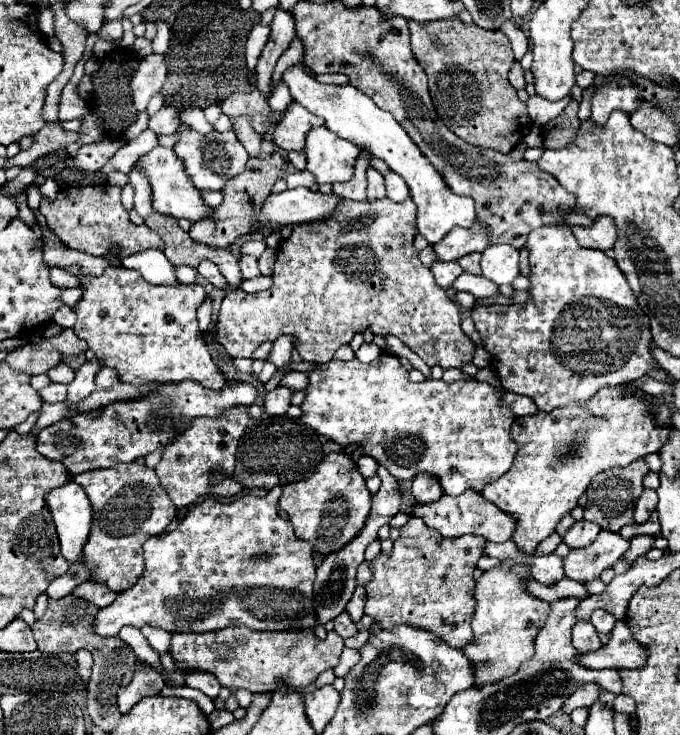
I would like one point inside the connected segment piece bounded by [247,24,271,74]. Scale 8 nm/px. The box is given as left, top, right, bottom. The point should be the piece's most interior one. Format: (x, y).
(257, 39)

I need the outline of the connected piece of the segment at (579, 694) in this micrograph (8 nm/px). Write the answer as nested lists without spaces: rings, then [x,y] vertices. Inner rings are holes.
[[[583,684],[583,688],[577,688],[567,700],[563,702],[563,712],[571,714],[575,708],[589,708],[599,698],[599,686],[597,684]]]

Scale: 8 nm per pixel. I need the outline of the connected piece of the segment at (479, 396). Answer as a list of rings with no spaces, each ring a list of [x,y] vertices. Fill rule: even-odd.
[[[385,352],[371,364],[361,364],[359,360],[331,360],[307,372],[307,378],[309,382],[303,390],[305,400],[301,404],[303,424],[337,442],[341,448],[351,444],[363,448],[363,454],[375,458],[377,464],[385,466],[397,480],[413,480],[417,474],[431,474],[439,480],[443,494],[457,496],[465,490],[481,492],[489,482],[501,478],[511,468],[517,454],[517,444],[511,438],[515,414],[501,404],[501,396],[505,396],[503,388],[493,388],[477,380],[447,384],[427,378],[415,384],[409,380],[399,358]]]

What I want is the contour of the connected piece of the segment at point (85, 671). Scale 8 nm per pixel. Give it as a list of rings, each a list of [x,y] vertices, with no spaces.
[[[79,650],[73,654],[77,664],[79,664],[79,676],[81,676],[81,684],[87,686],[89,678],[91,678],[91,666],[93,666],[93,656],[89,650]]]

